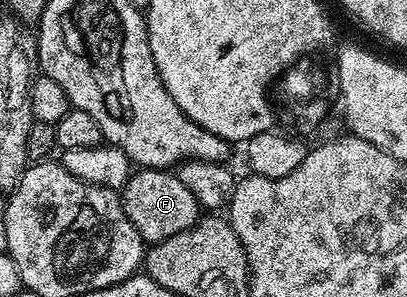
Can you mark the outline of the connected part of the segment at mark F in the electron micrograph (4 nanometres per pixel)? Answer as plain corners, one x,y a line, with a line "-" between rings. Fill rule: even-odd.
137,169
124,185
122,201
130,224
134,224
148,244
166,240
178,232
186,232
202,217
198,200
194,200
194,195
183,186
182,180
168,170

